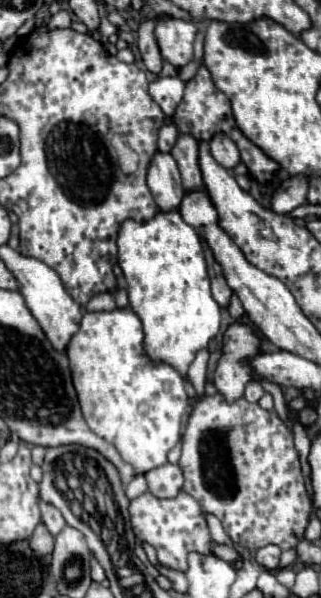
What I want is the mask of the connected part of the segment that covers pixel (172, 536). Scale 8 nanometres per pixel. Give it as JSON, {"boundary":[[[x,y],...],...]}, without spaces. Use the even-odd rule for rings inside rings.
{"boundary":[[[183,490],[175,498],[157,498],[151,492],[145,492],[143,496],[131,500],[129,516],[135,536],[149,542],[157,550],[157,560],[163,568],[187,572],[187,556],[191,552],[213,554],[213,540],[209,536],[205,512],[201,510],[199,502]]]}

